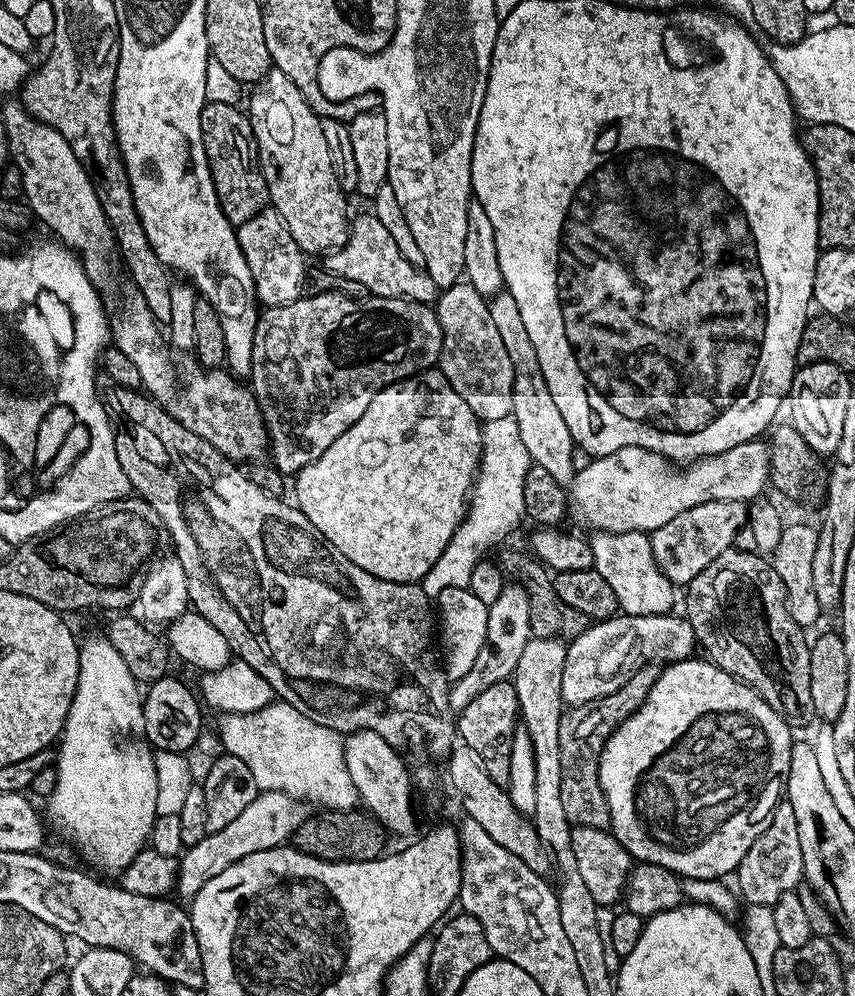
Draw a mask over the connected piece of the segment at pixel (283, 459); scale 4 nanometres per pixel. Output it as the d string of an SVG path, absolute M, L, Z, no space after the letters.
M337 290L317 296L308 294L286 306L264 308L254 334L250 387L264 409L270 464L285 477L295 477L310 462L322 458L334 438L342 438L366 414L366 406L374 402L374 394L435 367L441 344L441 324L435 309L413 300L373 295L366 300L352 300Z

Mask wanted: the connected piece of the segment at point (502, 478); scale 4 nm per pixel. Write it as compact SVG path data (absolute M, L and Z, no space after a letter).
M511 415L506 418L483 421L482 450L484 453L480 456L480 470L476 473L468 501L468 510L464 513L464 521L460 523L458 530L454 530L446 550L442 550L442 558L438 558L438 562L434 562L434 566L430 566L430 570L423 578L423 590L430 598L440 596L442 590L469 587L468 584L474 568L489 555L487 552L495 544L502 543L519 526L520 520L525 519L522 482L526 482L526 470L532 468L533 462L526 450L526 445L522 443L522 434L518 431L518 422Z

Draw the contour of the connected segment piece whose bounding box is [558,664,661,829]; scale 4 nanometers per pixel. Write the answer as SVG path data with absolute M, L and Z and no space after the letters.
M645 664L614 694L606 694L592 704L569 707L561 715L558 746L562 754L562 810L566 810L569 824L577 828L609 827L610 810L598 778L600 755L616 727L638 711L642 702L646 702L646 694L650 694L650 686L654 686L660 673L661 669L656 664Z

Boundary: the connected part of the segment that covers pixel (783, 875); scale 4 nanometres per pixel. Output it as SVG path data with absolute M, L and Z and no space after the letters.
M782 802L774 810L770 826L758 834L754 846L746 850L746 858L742 858L737 866L734 873L735 887L745 905L771 906L778 902L778 898L782 898L782 894L793 891L797 887L796 883L801 883L803 875L802 845L798 843L798 822L794 818L794 806Z

